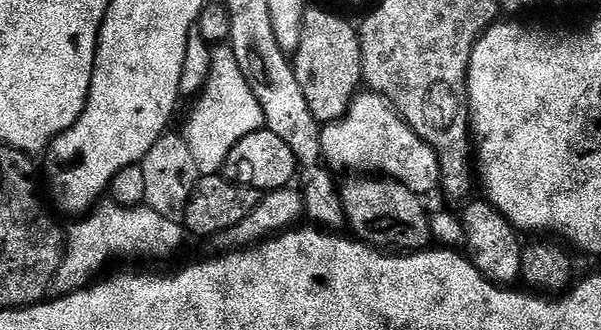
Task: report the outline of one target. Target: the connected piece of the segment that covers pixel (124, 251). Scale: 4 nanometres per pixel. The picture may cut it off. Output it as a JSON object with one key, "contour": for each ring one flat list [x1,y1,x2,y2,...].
{"contour":[[109,199,75,221,78,222,65,234,66,250,62,252,62,262,50,284,54,297,86,288,103,272,101,269,117,257,166,257,176,252,182,240,188,237,181,220,173,221,147,207,117,205]]}

